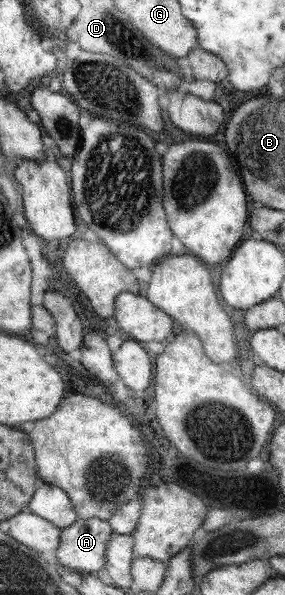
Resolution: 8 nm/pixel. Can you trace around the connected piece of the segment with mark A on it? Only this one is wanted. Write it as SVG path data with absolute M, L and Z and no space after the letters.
M80 519L68 528L61 529L60 544L58 549L52 556L52 560L56 561L66 568L72 568L80 573L98 572L107 566L107 544L114 535L112 526L107 520L100 519Z

